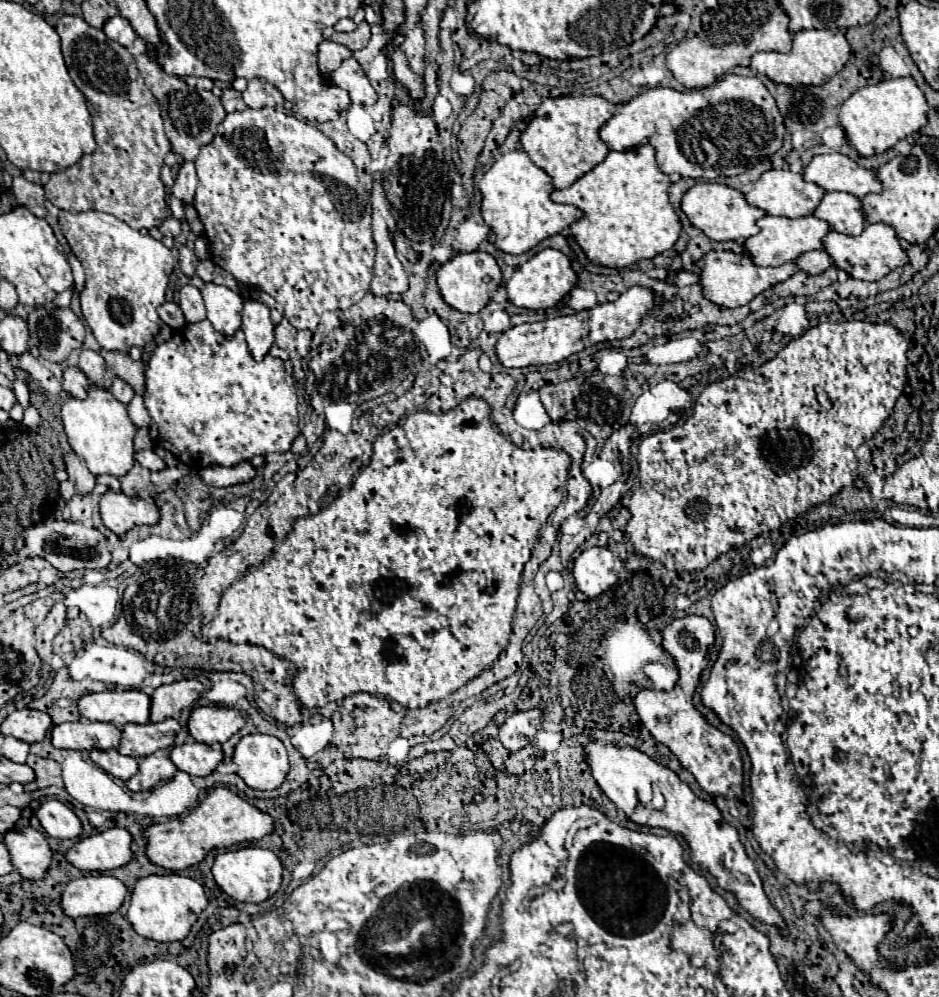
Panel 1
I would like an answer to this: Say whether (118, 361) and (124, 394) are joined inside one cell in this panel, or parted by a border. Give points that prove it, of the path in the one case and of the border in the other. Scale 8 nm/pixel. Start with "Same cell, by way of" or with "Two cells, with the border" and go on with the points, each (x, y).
Two cells, with the border (115, 377), (122, 378), (124, 382), (127, 382), (134, 389), (135, 394)

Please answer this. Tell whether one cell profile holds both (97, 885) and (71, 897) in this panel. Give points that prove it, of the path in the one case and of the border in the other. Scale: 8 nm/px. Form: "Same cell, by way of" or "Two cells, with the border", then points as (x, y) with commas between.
Same cell, by way of (85, 900)

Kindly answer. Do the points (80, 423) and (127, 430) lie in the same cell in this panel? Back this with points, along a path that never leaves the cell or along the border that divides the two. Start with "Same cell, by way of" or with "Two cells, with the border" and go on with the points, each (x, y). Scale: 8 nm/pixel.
Same cell, by way of (103, 435)

